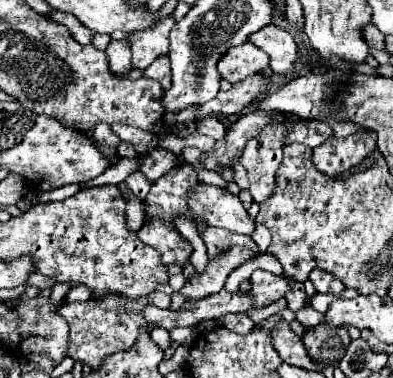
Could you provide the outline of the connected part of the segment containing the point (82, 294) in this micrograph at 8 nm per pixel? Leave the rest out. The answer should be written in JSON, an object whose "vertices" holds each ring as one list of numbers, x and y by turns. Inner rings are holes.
{"vertices":[[77,285,77,287,73,287,69,293,67,293,67,303,73,303,73,301,87,301,87,299,91,299,91,287,85,287,85,285]]}

